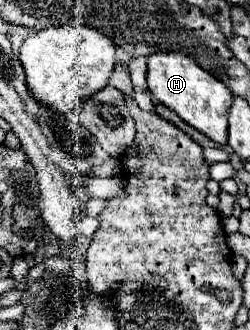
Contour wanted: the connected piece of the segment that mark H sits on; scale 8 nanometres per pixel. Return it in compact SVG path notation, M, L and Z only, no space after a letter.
M157 52L147 60L147 84L155 100L163 102L171 110L175 110L187 124L207 134L211 140L225 144L227 142L227 112L231 106L233 92L209 76L193 58L181 56L181 52Z

